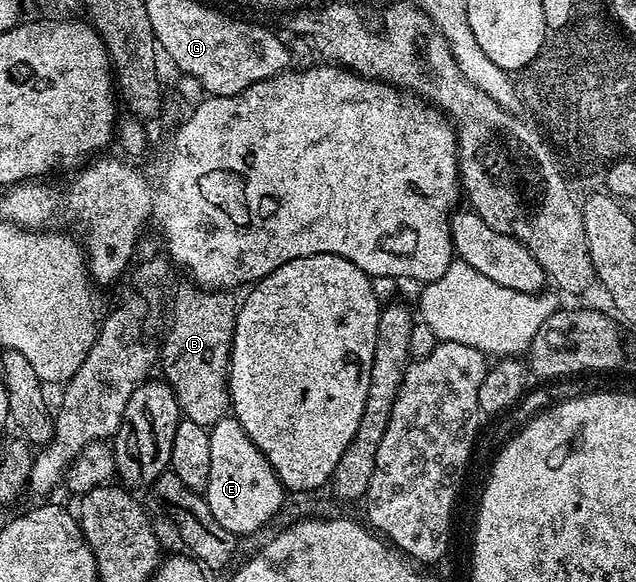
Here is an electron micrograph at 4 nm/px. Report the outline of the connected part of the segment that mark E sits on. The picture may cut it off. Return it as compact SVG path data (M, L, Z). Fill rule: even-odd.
M224 417L209 428L209 485L205 498L213 517L225 525L237 537L259 531L279 511L285 488L277 477L273 465L253 445L253 441L241 429L233 417Z

